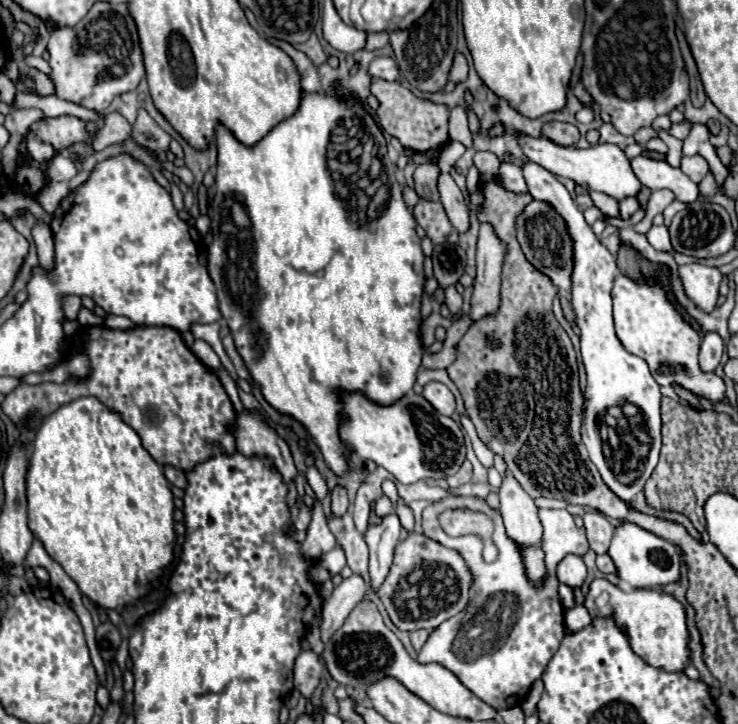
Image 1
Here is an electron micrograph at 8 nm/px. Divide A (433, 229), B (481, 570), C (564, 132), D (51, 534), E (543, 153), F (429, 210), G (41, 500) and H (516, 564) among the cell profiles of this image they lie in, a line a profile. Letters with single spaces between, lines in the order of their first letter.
A F
B H
C
D G
E

